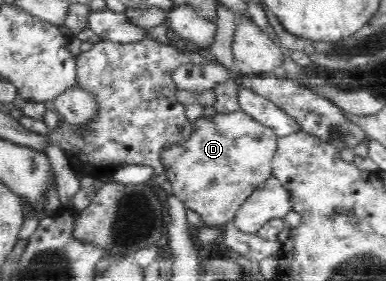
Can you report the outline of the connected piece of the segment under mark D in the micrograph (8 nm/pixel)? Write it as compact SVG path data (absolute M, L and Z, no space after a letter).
M242 108L229 114L216 114L205 119L200 117L195 121L192 137L178 149L168 150L163 155L163 162L168 169L168 182L171 183L172 193L176 195L186 207L200 215L202 221L213 227L219 227L232 220L240 206L250 197L250 194L266 179L271 177L271 159L277 147L279 137L275 131L256 121Z

